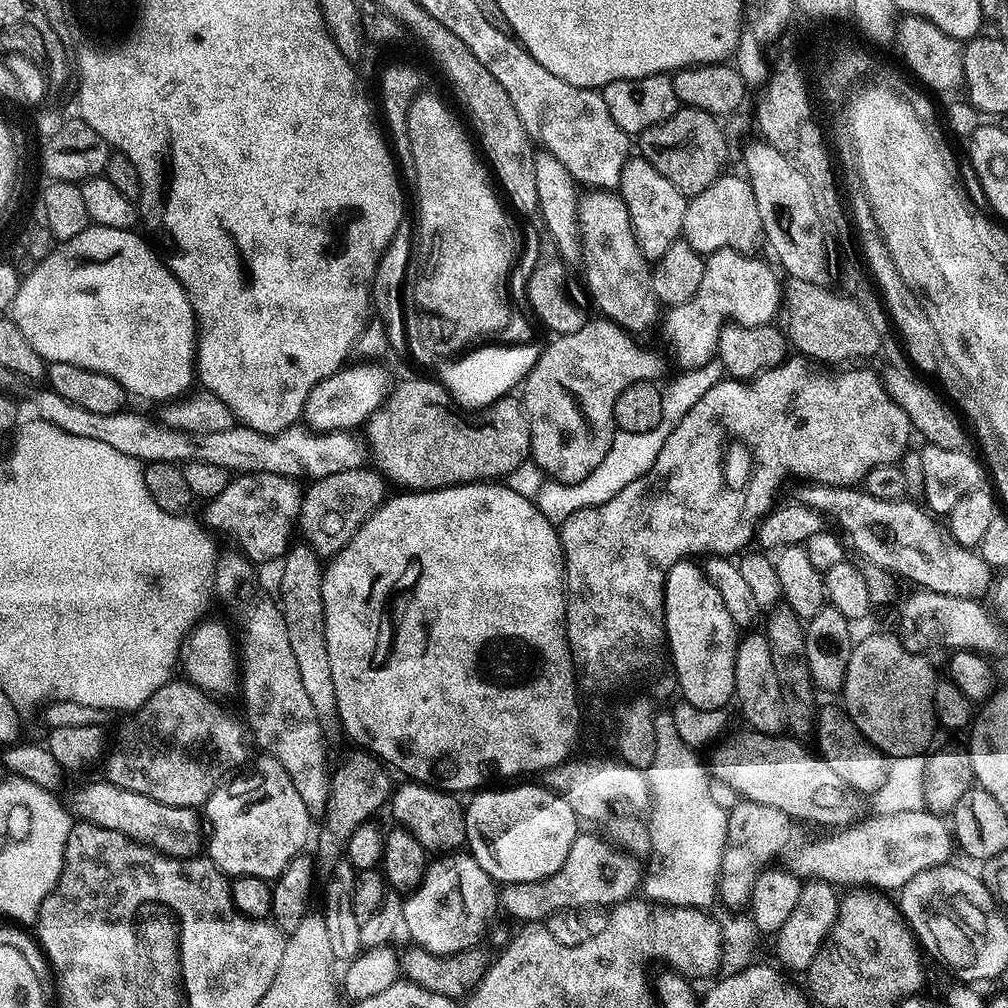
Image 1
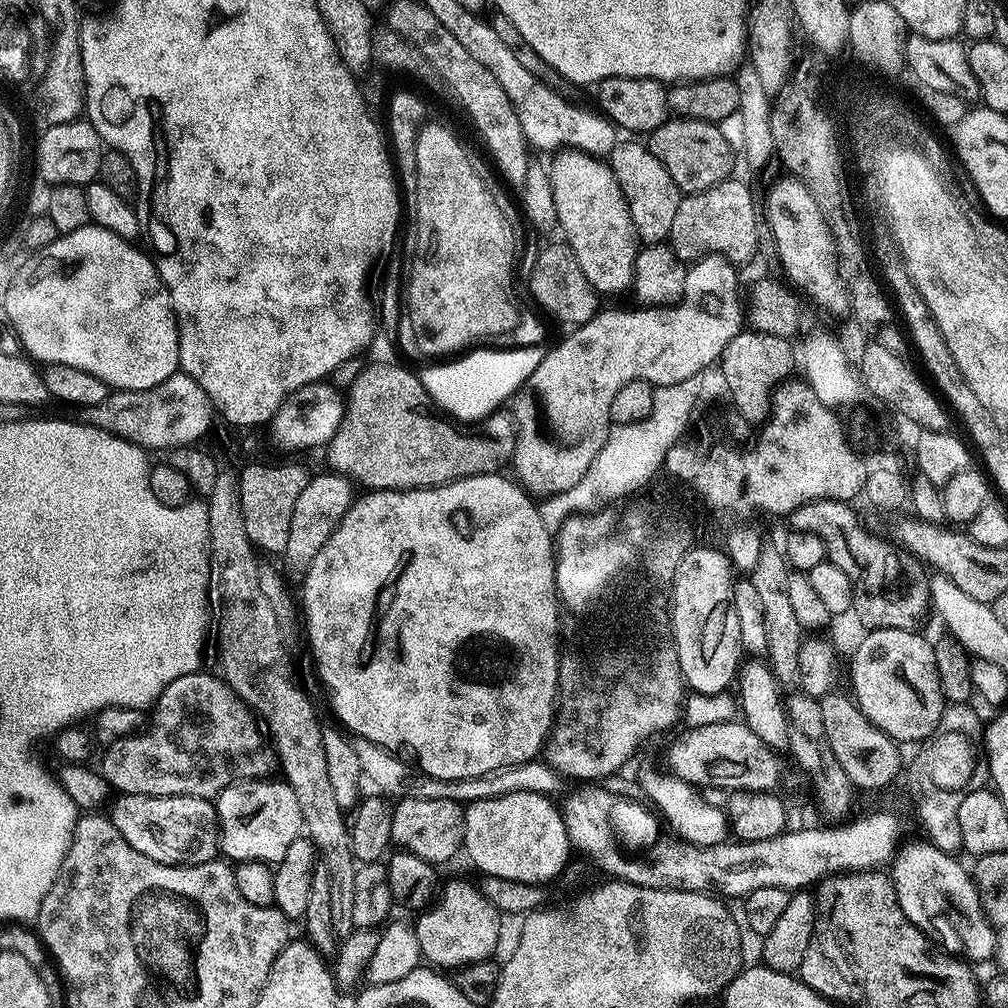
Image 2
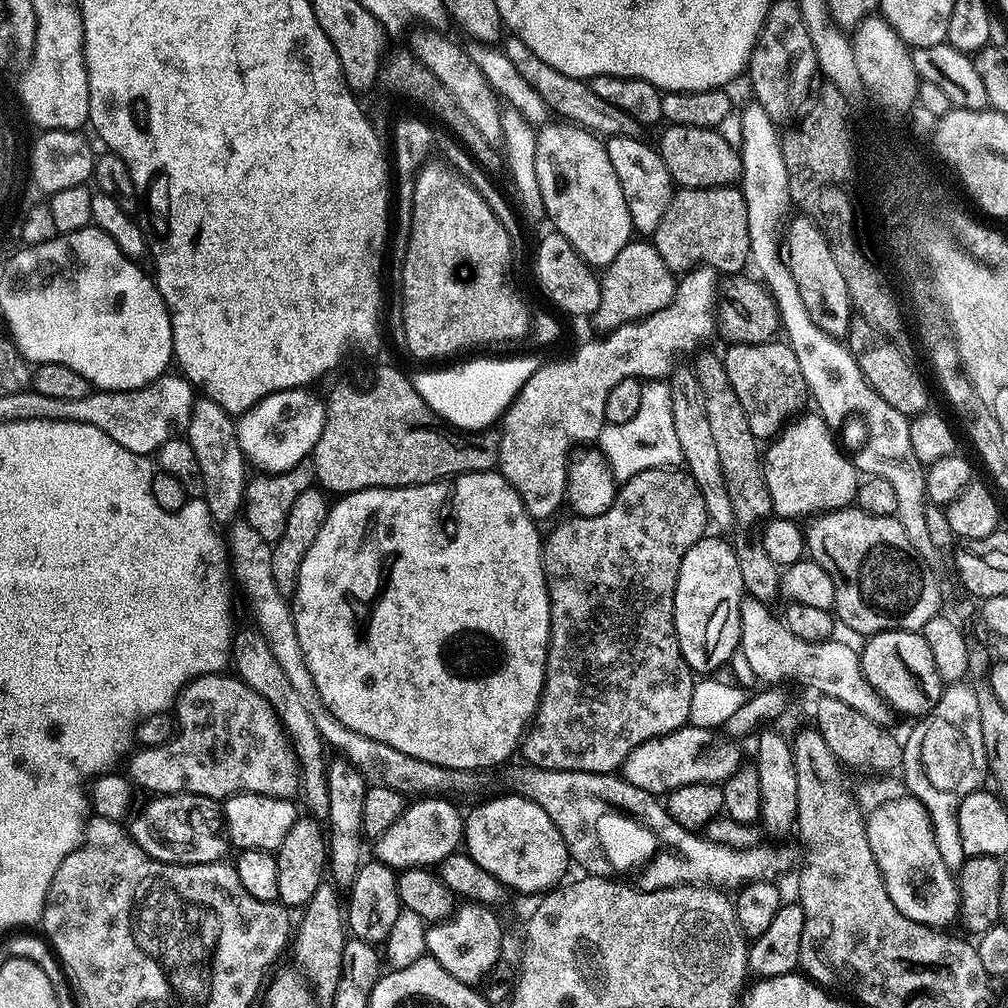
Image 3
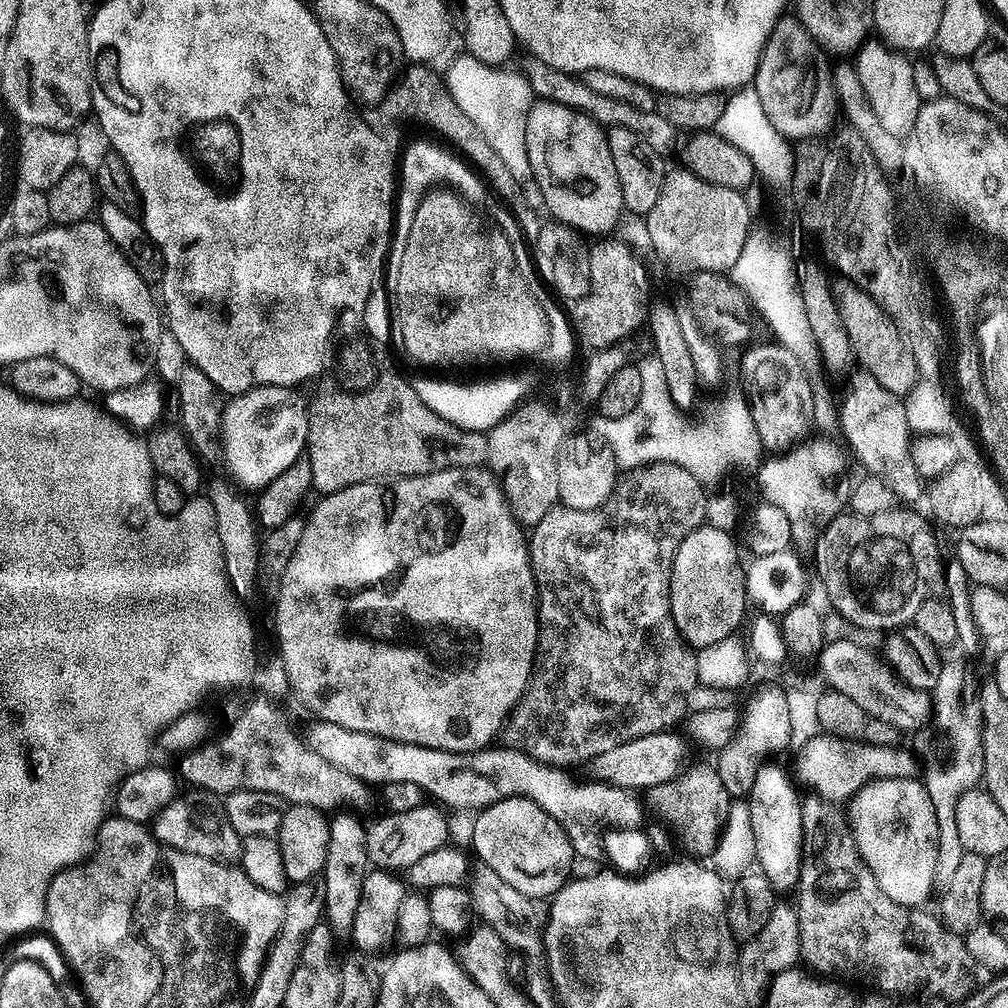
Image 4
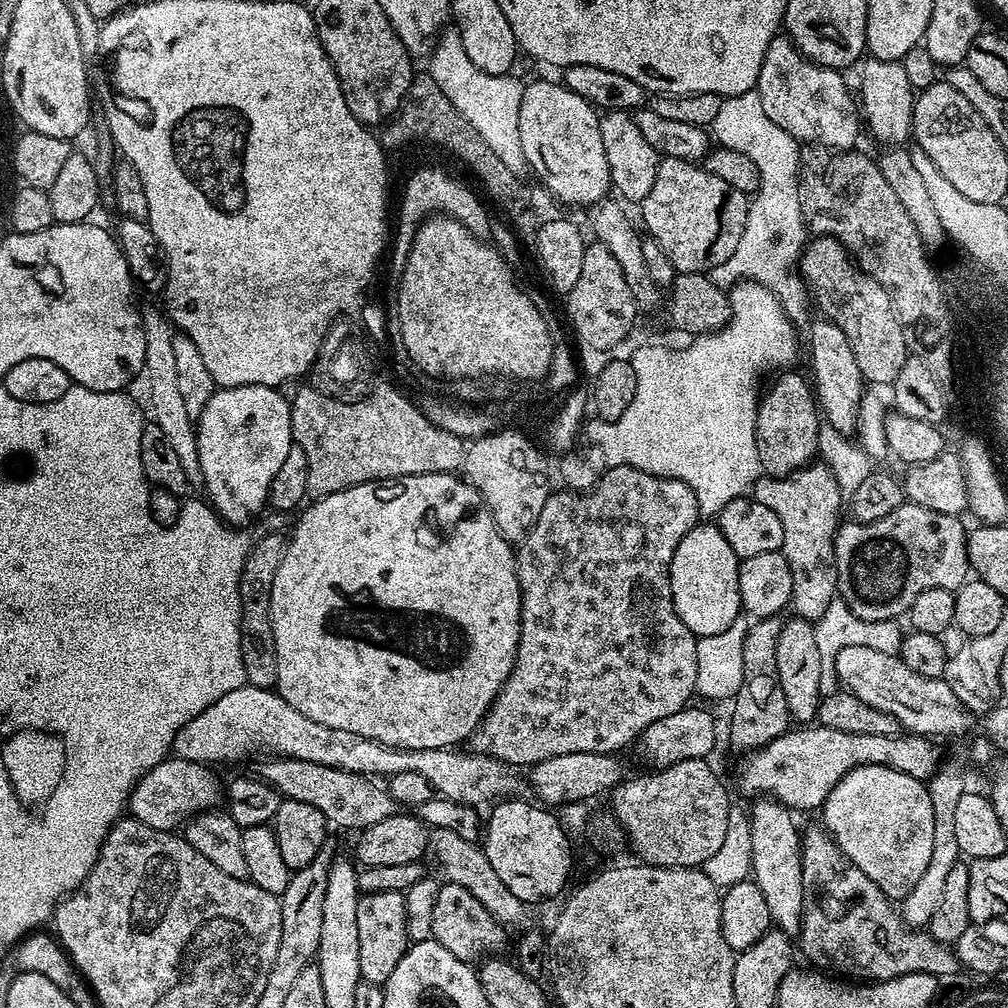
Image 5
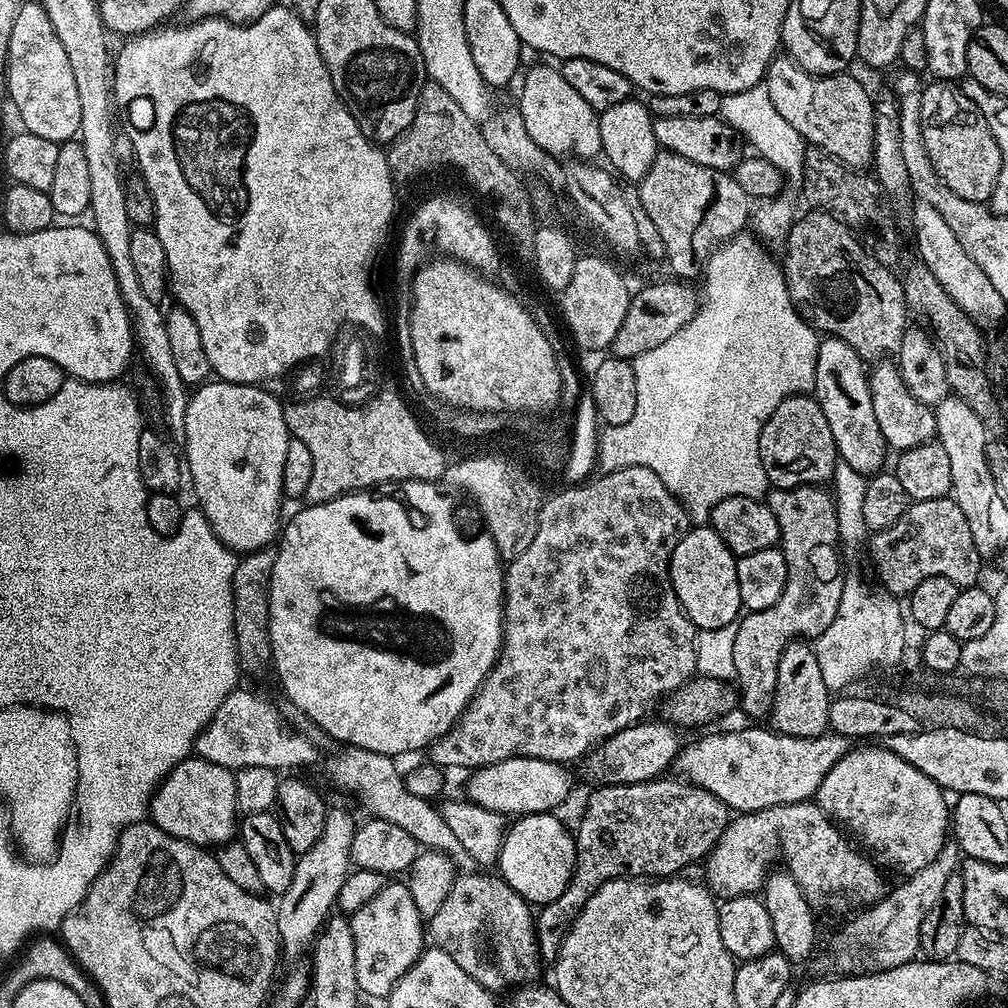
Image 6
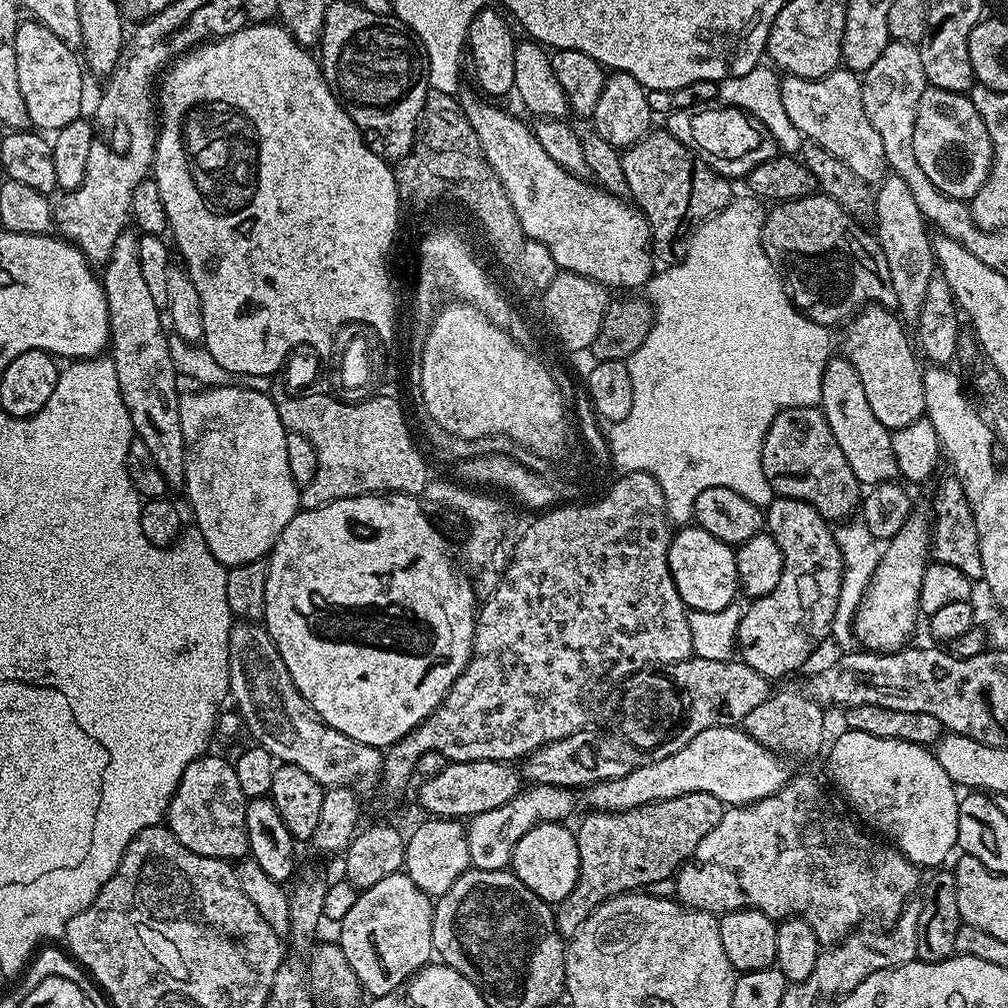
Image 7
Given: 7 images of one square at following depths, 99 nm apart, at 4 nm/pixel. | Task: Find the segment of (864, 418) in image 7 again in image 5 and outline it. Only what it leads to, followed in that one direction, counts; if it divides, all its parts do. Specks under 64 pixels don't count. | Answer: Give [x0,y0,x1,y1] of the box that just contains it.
[808,318,866,437]

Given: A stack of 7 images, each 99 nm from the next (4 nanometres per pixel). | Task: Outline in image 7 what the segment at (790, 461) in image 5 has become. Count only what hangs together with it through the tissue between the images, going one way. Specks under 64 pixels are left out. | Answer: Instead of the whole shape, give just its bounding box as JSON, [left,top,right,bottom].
[762,407,862,522]

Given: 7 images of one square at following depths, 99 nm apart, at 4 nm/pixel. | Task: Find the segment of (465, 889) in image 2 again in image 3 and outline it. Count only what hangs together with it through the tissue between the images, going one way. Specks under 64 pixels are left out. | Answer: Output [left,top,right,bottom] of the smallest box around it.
[426,902,504,985]

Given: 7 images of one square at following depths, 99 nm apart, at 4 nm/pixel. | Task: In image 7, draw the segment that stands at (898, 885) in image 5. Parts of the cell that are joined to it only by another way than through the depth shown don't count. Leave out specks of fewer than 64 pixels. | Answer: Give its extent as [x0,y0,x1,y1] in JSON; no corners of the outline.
[827,730,957,870]

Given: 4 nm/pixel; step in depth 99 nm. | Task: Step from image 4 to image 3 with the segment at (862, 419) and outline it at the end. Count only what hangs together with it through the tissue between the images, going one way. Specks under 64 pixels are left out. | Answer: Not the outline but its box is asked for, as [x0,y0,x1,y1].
[738,102,926,536]

